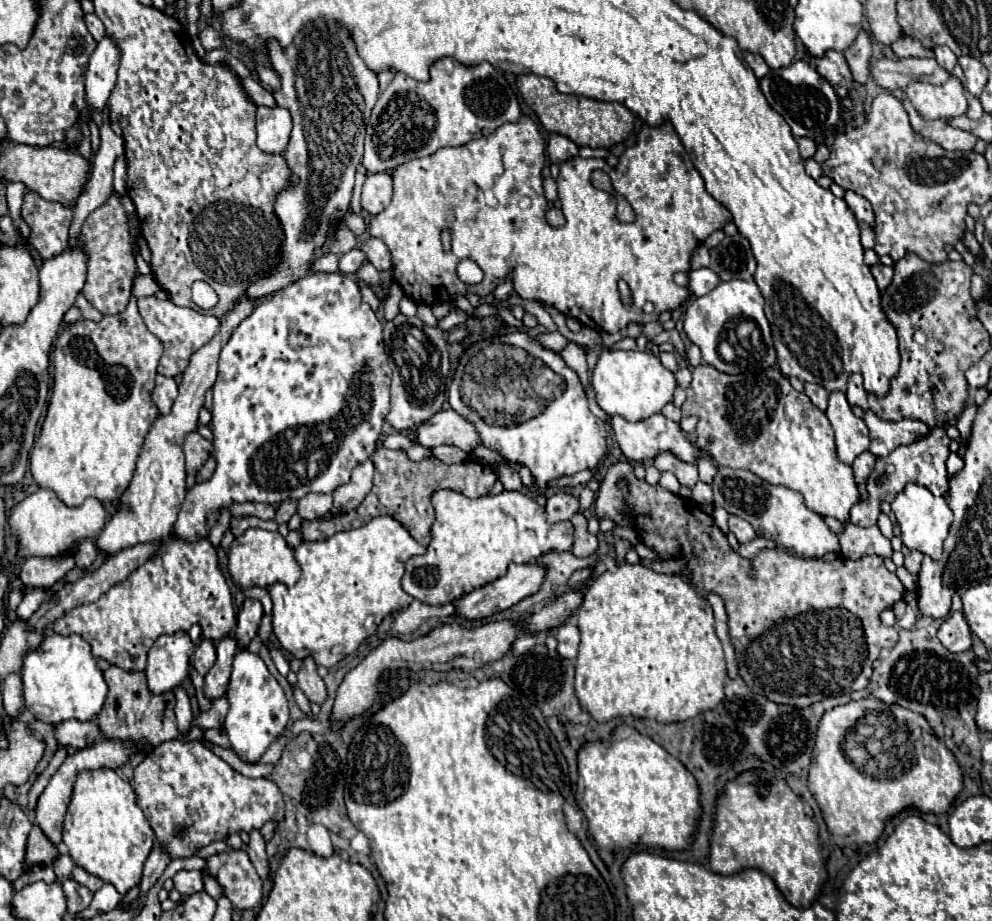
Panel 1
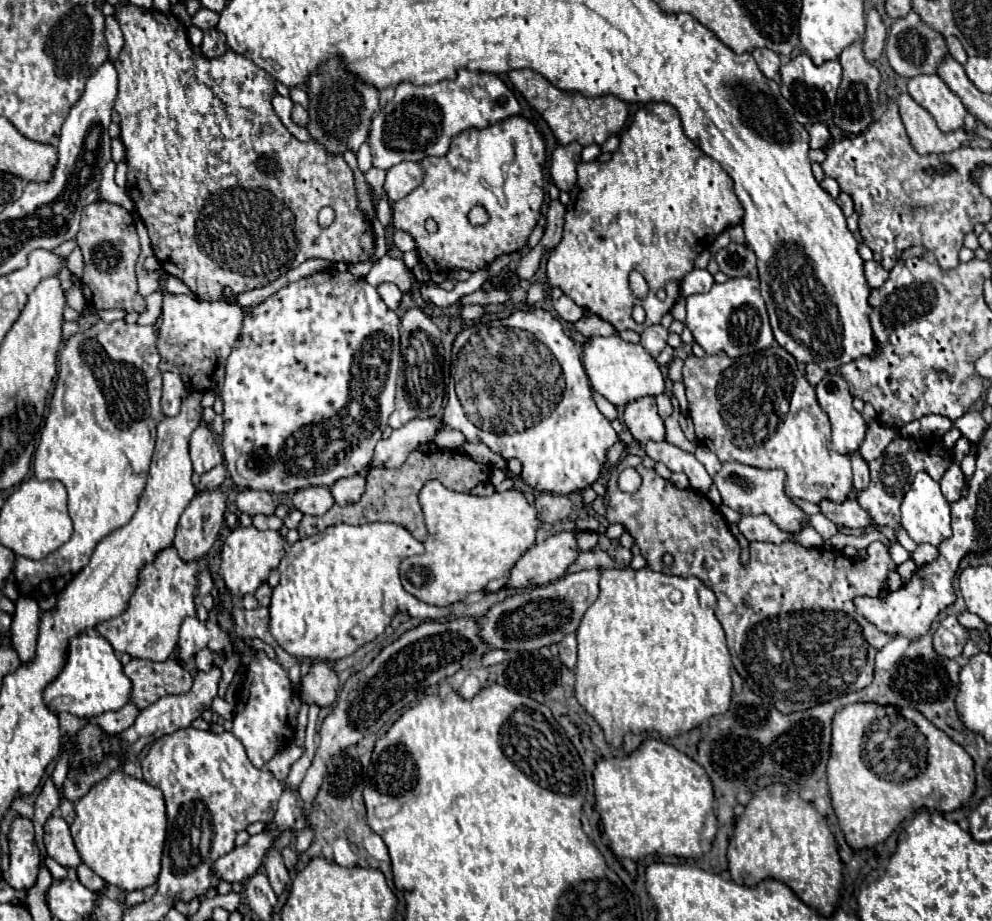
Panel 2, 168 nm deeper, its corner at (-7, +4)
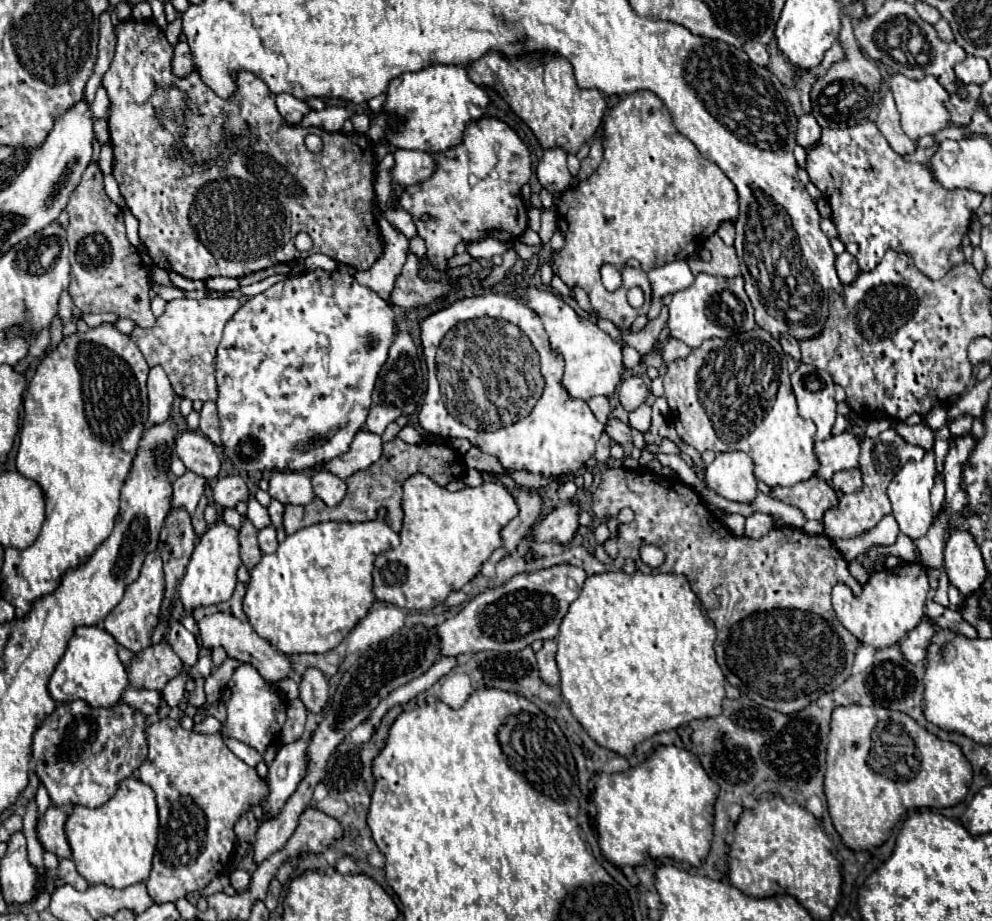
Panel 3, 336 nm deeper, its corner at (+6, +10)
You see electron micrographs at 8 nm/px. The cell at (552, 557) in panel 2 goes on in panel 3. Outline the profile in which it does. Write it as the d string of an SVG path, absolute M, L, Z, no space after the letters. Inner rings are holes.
M571 501L553 509L543 521L539 521L533 529L533 539L569 543L577 527L579 527L579 505Z

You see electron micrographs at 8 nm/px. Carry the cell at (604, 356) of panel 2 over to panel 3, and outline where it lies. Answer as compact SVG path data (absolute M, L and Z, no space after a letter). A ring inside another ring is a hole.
M519 287L519 299L541 317L545 331L549 335L551 351L555 355L561 355L561 359L565 363L561 385L565 387L565 391L573 399L583 399L583 401L587 401L589 397L595 397L595 395L605 395L605 397L611 395L615 391L617 383L621 381L621 373L623 373L621 345L617 341L613 341L605 331L601 331L593 321L579 317L561 299L561 295L557 295L553 291L535 289L535 293L531 295L529 287L527 289Z

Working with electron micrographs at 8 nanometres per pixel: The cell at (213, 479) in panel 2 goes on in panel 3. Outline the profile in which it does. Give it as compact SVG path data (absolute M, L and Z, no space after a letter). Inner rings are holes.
M187 471L183 477L177 477L173 481L173 497L171 497L171 511L177 507L183 507L187 513L195 513L195 507L199 503L199 497L203 495L207 481L203 477L197 477L195 473Z

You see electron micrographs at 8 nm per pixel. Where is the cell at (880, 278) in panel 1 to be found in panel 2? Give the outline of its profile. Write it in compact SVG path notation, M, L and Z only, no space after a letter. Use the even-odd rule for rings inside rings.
M866 261L864 263L864 273L866 273L866 279L868 279L868 285L870 287L882 287L884 281L888 279L888 271L878 263L878 261Z

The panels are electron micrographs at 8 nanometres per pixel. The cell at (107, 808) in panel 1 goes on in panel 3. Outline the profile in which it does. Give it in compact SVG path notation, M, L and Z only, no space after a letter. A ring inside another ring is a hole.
M135 777L121 783L121 789L101 807L73 807L65 823L67 839L73 851L77 873L89 885L107 885L113 889L125 889L129 885L149 879L151 861L157 847L159 815L155 793L149 785Z

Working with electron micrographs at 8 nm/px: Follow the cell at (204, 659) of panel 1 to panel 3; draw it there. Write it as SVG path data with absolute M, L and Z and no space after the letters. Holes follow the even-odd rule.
M173 621L169 625L169 631L167 631L165 639L167 639L167 643L171 645L171 649L177 653L177 657L185 665L193 667L197 663L197 655L199 655L197 641L195 641L195 637L179 621Z

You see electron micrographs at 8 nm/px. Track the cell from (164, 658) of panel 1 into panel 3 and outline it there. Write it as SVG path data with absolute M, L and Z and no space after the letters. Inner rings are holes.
M215 613L215 615L203 617L203 619L199 621L199 629L201 629L203 645L205 645L207 649L213 649L213 647L217 647L217 645L223 647L229 657L239 659L239 661L243 661L243 663L251 663L251 665L259 671L259 675L261 675L265 681L269 681L269 683L287 679L287 677L291 675L291 671L293 671L293 669L291 669L291 659L289 659L285 653L273 649L273 645L271 645L269 641L265 641L263 637L259 637L259 635L255 633L255 629L253 629L249 623L239 621L237 617L233 617L233 615L229 615L229 613Z

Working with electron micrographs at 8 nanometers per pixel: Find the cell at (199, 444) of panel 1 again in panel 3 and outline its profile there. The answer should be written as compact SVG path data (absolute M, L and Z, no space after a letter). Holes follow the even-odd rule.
M183 431L175 441L175 451L189 471L203 479L213 479L219 473L219 455L209 437L199 431Z

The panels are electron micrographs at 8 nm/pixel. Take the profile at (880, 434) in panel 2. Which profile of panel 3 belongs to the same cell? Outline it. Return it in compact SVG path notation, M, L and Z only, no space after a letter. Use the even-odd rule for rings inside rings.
M841 433L837 437L829 437L825 441L817 441L813 447L813 453L819 461L817 477L831 481L833 473L855 469L859 465L859 445L863 437Z

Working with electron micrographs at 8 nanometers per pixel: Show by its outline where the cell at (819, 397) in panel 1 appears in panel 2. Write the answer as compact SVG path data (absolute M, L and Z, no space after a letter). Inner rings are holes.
M808 363L808 365L806 365L806 379L808 379L808 383L810 383L812 387L816 387L816 385L822 381L824 375L826 375L826 373L824 373L816 363Z

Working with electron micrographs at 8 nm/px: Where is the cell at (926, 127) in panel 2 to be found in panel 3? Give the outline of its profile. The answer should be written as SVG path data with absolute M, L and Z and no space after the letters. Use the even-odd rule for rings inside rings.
M887 91L879 103L879 115L877 115L877 129L881 131L881 135L887 139L887 143L891 145L893 151L897 151L899 155L903 153L913 153L917 149L915 141L905 137L901 125L899 125L899 113L893 101L891 91Z

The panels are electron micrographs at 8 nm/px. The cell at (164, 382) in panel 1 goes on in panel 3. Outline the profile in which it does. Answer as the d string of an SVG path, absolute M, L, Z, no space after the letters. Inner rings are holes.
M153 367L149 371L147 391L149 391L149 423L151 425L165 423L171 415L175 393L161 367Z

